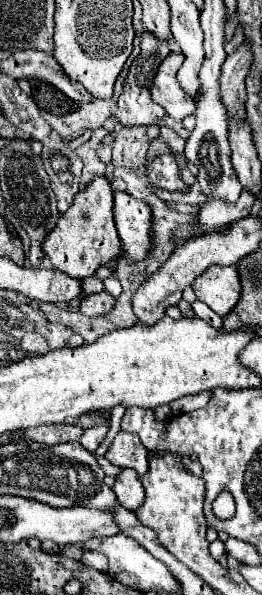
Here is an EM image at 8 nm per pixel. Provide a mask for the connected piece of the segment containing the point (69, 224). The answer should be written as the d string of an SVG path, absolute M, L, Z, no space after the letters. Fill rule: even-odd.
M105 176L95 178L89 186L77 192L71 208L57 220L57 226L43 242L43 252L51 258L55 270L67 272L69 276L75 276L79 280L93 276L99 266L117 262L117 258L123 254L123 244L113 222L111 182Z

